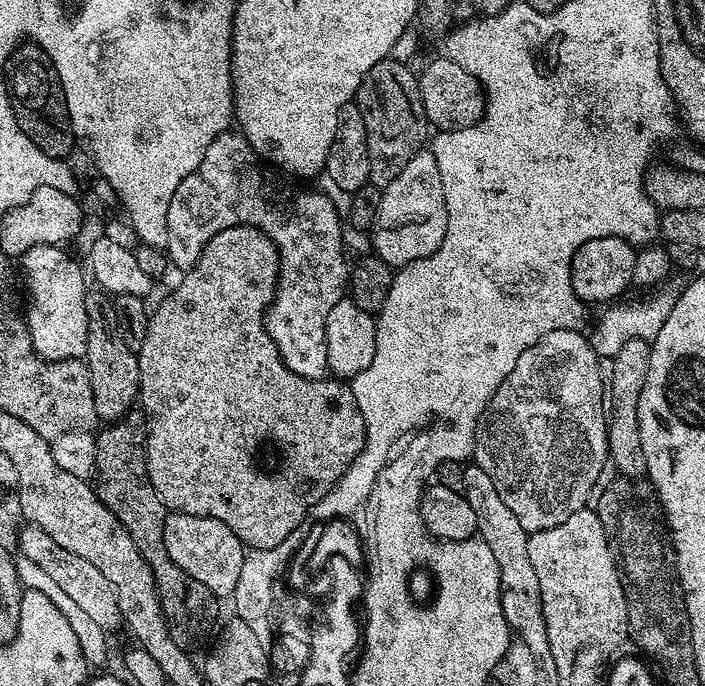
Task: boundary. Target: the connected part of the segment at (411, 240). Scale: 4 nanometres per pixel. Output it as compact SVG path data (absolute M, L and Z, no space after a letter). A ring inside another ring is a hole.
M421 150L402 166L402 174L390 182L380 194L378 206L378 218L372 223L370 235L372 235L371 251L380 257L393 270L406 267L410 262L426 258L442 246L442 238L446 238L446 194L442 190L442 174L438 174L438 162L430 150Z

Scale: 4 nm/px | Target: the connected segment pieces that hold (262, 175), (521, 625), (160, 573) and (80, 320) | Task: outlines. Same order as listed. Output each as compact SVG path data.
M229 130L218 134L218 138L214 138L214 142L210 142L210 146L206 146L206 154L202 154L202 162L198 162L196 169L190 174L186 174L186 178L182 178L182 182L178 182L178 190L174 192L174 196L170 201L170 210L166 216L167 225L169 226L169 242L166 255L173 265L184 264L183 266L191 266L200 257L206 242L210 242L210 238L214 238L214 234L218 234L218 230L233 228L239 224L249 224L251 228L257 228L265 232L274 242L274 246L280 255L280 279L276 296L266 313L268 333L274 342L274 346L278 346L278 354L282 358L282 362L286 362L286 366L290 370L294 370L294 374L302 374L302 378L310 378L311 380L323 380L329 375L328 359L326 358L326 314L330 314L330 310L334 310L334 306L338 306L338 302L345 299L346 289L349 287L350 264L344 261L344 232L340 229L342 212L341 209L340 212L336 209L335 202L326 193L319 192L316 188L299 188L298 185L291 184L288 180L291 179L285 178L275 167L265 163L259 151L253 148L252 141L246 139L239 131Z
M475 464L465 465L462 474L462 494L470 504L470 510L475 516L476 533L482 538L486 546L494 555L498 563L501 587L503 592L503 612L508 625L515 635L520 638L536 638L546 635L545 616L541 608L541 587L538 585L538 574L531 565L529 554L529 533L522 526L518 518L511 513L499 497L490 474L486 474Z
M133 410L126 413L120 420L113 420L107 426L101 427L95 433L95 437L94 487L96 496L116 515L118 522L122 522L122 526L130 534L130 538L134 538L134 546L138 546L142 558L146 558L146 562L154 574L156 593L160 599L160 611L168 619L170 638L174 638L174 642L178 642L178 646L182 646L186 650L193 650L192 648L198 647L209 635L208 640L217 627L216 604L218 604L218 598L213 592L206 590L206 586L202 586L202 582L190 578L190 574L186 574L186 570L182 570L182 566L178 566L174 562L174 558L170 558L170 554L166 554L166 542L164 541L165 507L162 498L156 493L148 477L148 420L143 411Z
M39 244L30 250L26 250L22 257L24 263L24 284L28 287L28 304L26 300L26 319L30 338L32 339L33 350L43 358L43 360L78 360L81 359L86 350L86 294L89 289L84 285L86 272L80 264L71 256L64 252L63 247L54 244Z

